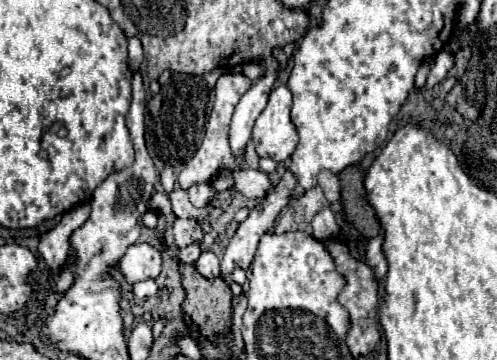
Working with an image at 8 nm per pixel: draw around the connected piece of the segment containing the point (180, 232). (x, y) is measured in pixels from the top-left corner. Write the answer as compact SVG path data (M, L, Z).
M180 218L174 222L174 242L178 248L186 248L194 242L202 242L202 238L204 238L204 232L198 222L180 220Z

